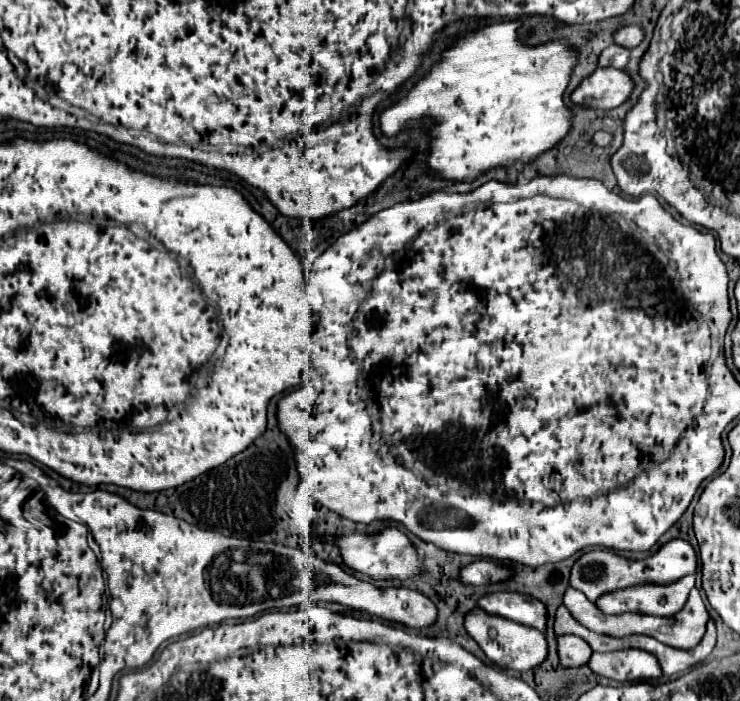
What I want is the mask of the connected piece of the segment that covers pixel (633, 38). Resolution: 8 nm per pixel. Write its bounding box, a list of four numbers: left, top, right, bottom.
[612,25,644,49]

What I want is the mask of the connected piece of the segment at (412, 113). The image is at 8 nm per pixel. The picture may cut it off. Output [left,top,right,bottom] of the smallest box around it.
[380,21,576,181]

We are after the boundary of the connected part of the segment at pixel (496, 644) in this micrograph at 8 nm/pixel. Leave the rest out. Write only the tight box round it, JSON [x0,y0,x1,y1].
[464,607,546,671]

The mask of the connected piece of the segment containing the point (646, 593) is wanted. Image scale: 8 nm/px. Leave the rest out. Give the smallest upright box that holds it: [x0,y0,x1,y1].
[596,575,696,617]

